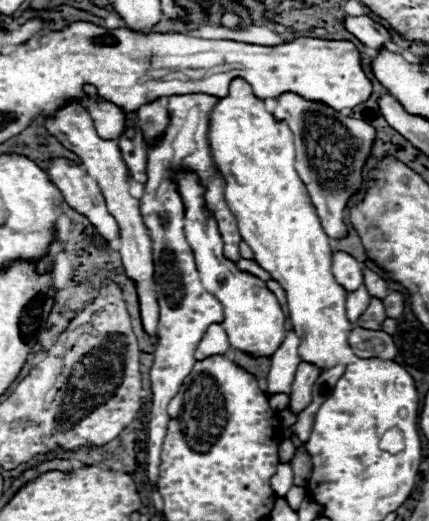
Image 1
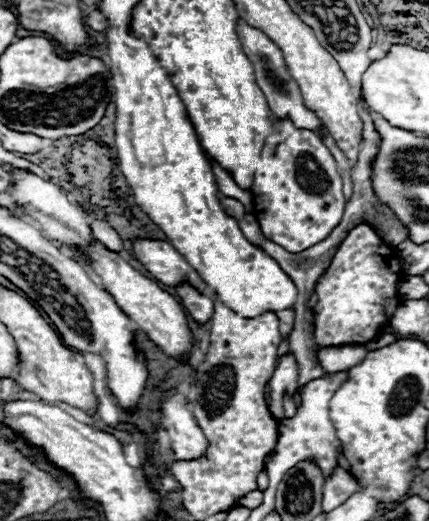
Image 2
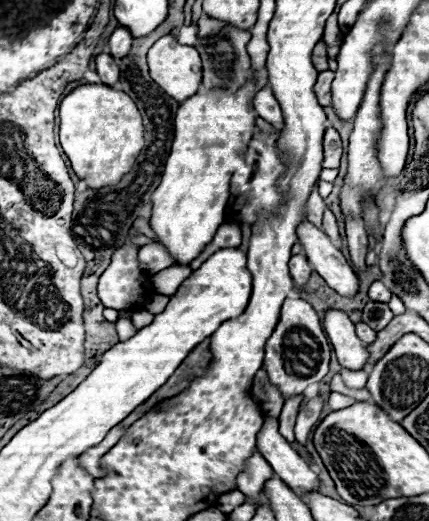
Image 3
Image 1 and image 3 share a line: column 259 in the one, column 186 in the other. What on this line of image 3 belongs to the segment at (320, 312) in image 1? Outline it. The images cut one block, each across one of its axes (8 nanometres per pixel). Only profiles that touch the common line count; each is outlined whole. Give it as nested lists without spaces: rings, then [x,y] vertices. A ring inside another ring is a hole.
[[[250,70],[246,84],[236,92],[228,92],[228,88],[196,92],[176,110],[174,142],[162,180],[152,196],[154,210],[150,222],[158,236],[156,242],[168,248],[176,258],[176,264],[188,264],[194,260],[224,222],[230,180],[244,158],[244,150],[248,140],[252,140],[254,122],[258,118],[252,104],[256,92],[256,80]]]

